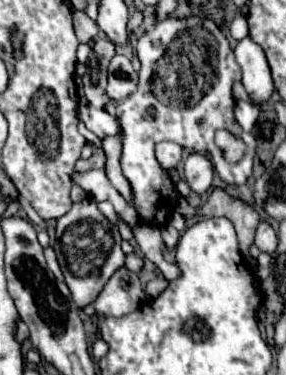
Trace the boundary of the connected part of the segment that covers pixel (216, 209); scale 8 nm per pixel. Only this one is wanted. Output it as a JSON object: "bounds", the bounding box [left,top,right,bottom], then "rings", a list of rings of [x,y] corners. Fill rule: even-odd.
{"bounds":[202,188,260,256],"rings":[[[214,188],[208,200],[202,204],[202,214],[204,218],[224,216],[232,220],[238,234],[238,242],[240,242],[240,252],[248,256],[248,248],[254,242],[254,232],[260,222],[260,214],[250,204],[228,196],[222,188]]]}

